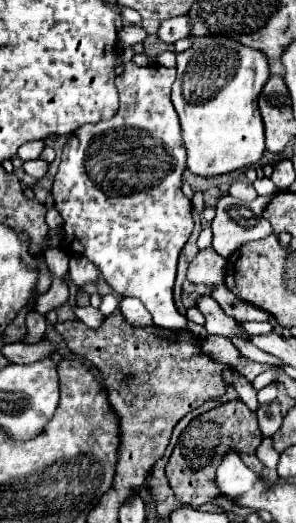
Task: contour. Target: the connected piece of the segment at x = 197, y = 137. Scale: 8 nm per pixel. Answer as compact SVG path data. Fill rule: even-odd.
M192 36L192 40L192 48L176 54L178 76L176 92L172 92L188 152L188 170L198 176L218 176L260 162L266 146L258 96L270 78L266 54L224 36Z

